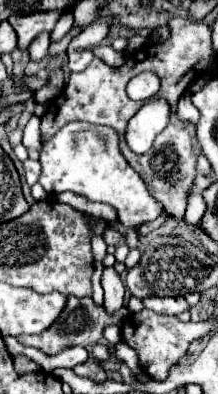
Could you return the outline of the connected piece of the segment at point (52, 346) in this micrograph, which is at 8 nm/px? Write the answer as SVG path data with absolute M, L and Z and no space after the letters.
M70 296L68 298L68 304L62 310L62 314L60 314L60 318L58 318L56 324L52 324L44 334L38 334L38 336L20 336L18 342L26 344L26 346L40 348L48 356L58 354L58 352L62 352L64 348L70 348L70 346L92 346L92 344L96 344L96 342L102 340L102 332L104 332L106 326L124 322L128 318L128 314L130 314L128 308L120 308L114 314L108 314L104 310L104 306L94 304L92 298L76 298L76 296Z

